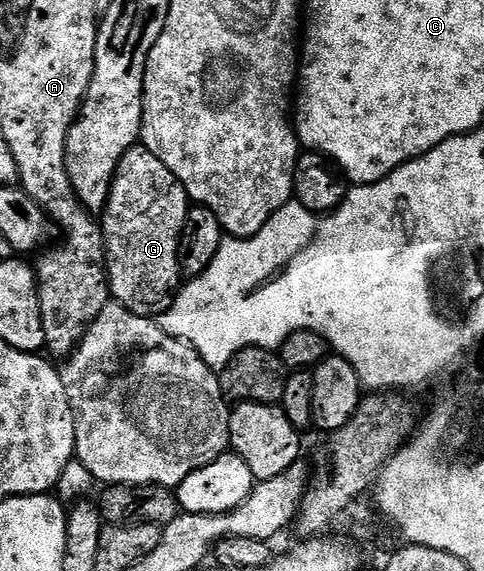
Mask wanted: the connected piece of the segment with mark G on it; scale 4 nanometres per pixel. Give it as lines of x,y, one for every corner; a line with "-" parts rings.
135,146
128,150
128,154
124,154
124,158
120,158
104,213
106,273
110,275
111,297
132,314
157,318
172,306
180,287
178,247
191,207
191,198
176,174
172,174
172,170
168,170
168,166
164,166
164,162
160,162
152,150

